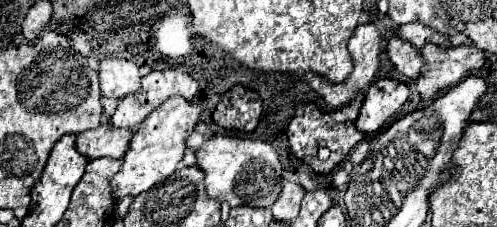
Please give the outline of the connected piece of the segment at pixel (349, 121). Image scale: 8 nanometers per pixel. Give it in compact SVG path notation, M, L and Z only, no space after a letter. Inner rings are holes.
M358 98L354 102L350 102L348 106L331 112L322 112L314 102L300 106L296 110L290 126L288 126L288 132L286 132L292 154L296 158L304 160L316 174L326 174L326 172L334 170L334 166L338 162L342 162L348 156L348 152L364 138L364 132L358 132L358 128L354 126L354 120L358 116L358 106L360 106ZM320 146L326 146L330 150L330 158L326 162L320 162L318 156L316 156L316 152L318 152Z

